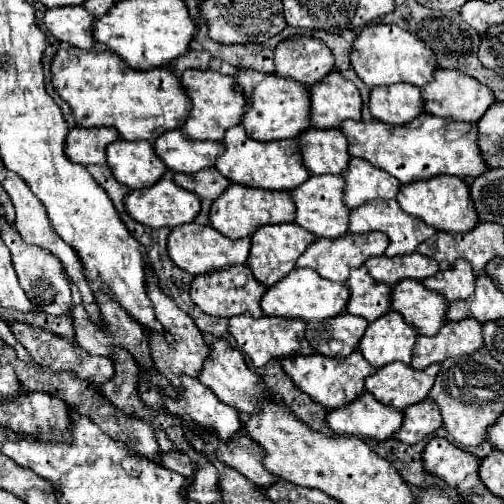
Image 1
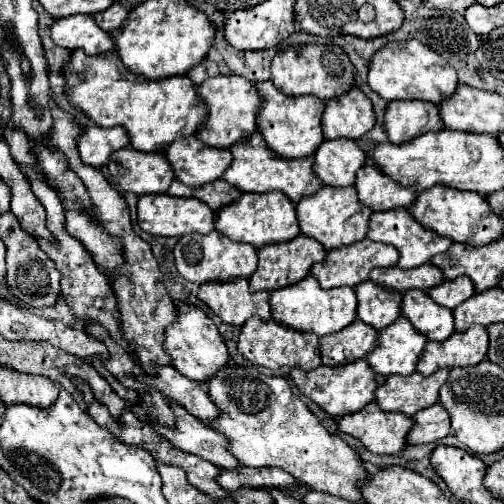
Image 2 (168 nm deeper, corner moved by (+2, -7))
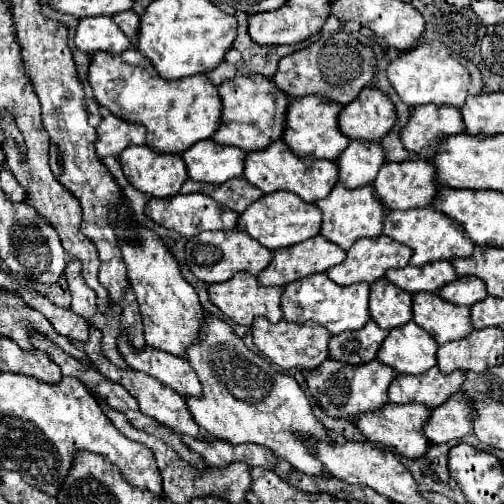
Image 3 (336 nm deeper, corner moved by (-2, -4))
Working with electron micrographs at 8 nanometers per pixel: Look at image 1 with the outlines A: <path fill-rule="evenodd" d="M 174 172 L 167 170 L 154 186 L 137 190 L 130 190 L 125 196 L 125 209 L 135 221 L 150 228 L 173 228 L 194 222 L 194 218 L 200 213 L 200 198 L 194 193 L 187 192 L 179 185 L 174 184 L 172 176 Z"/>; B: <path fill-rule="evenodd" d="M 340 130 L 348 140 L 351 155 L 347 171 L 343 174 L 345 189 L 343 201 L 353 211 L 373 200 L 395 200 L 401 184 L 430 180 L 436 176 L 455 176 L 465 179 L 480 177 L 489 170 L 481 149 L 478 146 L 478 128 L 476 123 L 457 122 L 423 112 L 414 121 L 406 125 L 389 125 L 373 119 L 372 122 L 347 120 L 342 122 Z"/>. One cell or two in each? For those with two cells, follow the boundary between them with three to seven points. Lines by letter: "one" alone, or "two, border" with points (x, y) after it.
A: one
B: two, border (351, 157), (365, 158), (370, 163), (385, 170), (401, 183)

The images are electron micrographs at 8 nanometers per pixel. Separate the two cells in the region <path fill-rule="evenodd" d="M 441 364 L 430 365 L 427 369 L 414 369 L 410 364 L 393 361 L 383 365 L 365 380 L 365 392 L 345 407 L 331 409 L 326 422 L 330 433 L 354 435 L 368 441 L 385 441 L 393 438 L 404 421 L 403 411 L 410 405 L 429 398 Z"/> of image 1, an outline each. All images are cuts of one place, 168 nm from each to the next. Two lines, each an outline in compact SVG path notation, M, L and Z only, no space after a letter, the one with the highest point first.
M393 361L367 377L365 392L370 392L380 403L403 412L410 405L429 398L440 368L441 364L435 364L419 370L410 364Z
M364 392L345 407L329 410L326 417L330 433L354 435L368 441L393 438L403 421L403 412L380 403L370 392Z

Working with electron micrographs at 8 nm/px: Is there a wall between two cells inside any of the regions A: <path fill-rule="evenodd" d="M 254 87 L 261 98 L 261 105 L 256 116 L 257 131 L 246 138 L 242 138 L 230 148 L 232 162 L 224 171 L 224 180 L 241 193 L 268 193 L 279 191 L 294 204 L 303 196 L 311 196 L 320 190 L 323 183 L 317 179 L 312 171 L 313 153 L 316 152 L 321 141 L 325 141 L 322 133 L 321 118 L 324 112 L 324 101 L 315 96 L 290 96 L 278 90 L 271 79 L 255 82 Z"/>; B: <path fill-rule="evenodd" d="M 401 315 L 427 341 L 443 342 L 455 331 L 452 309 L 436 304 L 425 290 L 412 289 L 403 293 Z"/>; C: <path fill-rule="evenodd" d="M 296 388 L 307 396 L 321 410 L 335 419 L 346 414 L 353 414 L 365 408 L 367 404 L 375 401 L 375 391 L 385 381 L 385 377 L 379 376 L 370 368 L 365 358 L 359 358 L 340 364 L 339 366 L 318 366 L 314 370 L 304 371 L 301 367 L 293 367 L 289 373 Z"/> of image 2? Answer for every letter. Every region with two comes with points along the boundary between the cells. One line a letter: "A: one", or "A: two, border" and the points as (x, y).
A: two, border (257, 131), (264, 143), (279, 155), (288, 157), (312, 155)
B: one
C: one

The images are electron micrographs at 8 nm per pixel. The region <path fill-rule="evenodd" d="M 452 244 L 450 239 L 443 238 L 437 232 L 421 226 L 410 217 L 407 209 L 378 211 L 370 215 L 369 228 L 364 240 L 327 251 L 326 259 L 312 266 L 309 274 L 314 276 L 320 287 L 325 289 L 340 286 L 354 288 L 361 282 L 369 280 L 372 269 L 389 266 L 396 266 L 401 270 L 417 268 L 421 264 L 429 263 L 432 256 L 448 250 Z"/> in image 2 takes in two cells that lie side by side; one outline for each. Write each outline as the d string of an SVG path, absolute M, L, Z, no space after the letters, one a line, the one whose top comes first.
M404 208L371 213L366 238L375 242L384 242L384 244L396 248L399 255L396 267L401 270L417 268L421 264L429 263L432 256L448 250L449 246L453 244L450 239L443 238L437 232L421 226L419 222L410 217L407 209Z
M364 238L364 240L327 251L326 259L312 266L309 274L318 280L320 287L325 289L338 288L340 286L354 288L361 282L369 280L372 269L396 266L398 259L398 251L393 246Z

